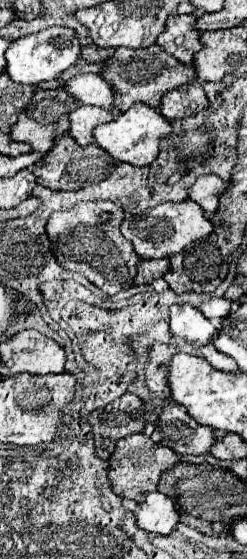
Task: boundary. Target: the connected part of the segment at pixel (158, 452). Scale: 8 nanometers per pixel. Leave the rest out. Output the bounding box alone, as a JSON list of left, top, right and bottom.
[109,433,179,503]

